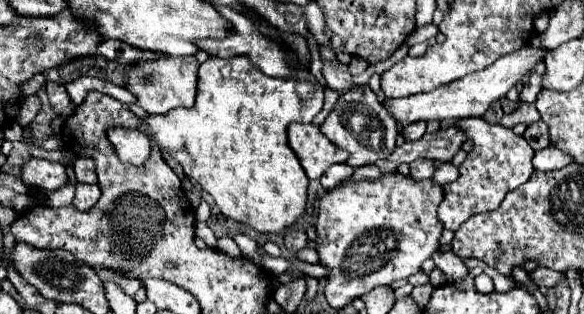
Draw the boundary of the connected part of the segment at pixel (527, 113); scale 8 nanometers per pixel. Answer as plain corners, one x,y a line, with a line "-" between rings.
519,103
519,107
517,109
513,109
509,115
505,115
503,119
501,119
501,125
505,125
505,127
513,127
515,123
525,123
525,125
529,125
531,121
539,121
541,117
539,117
539,111
537,111
537,107
533,105
533,103

